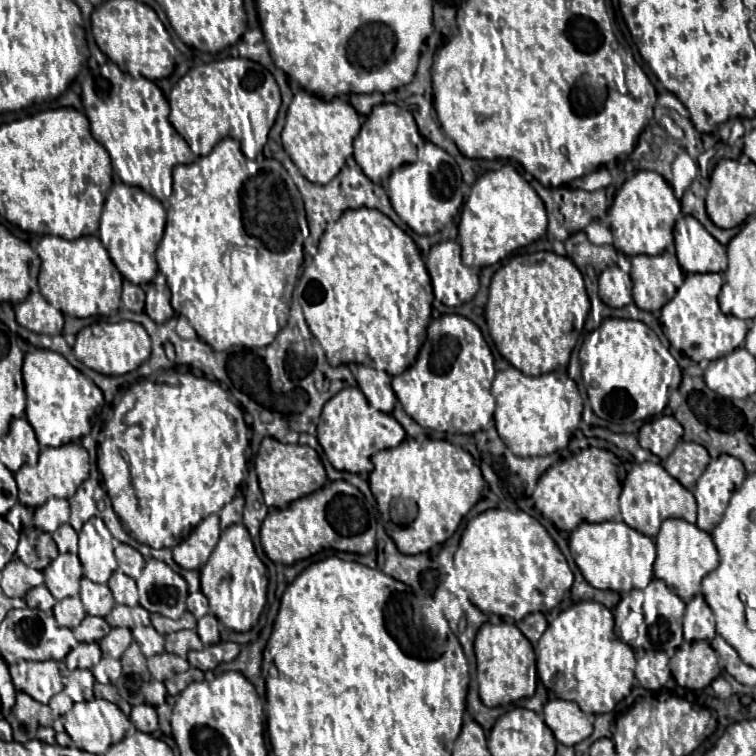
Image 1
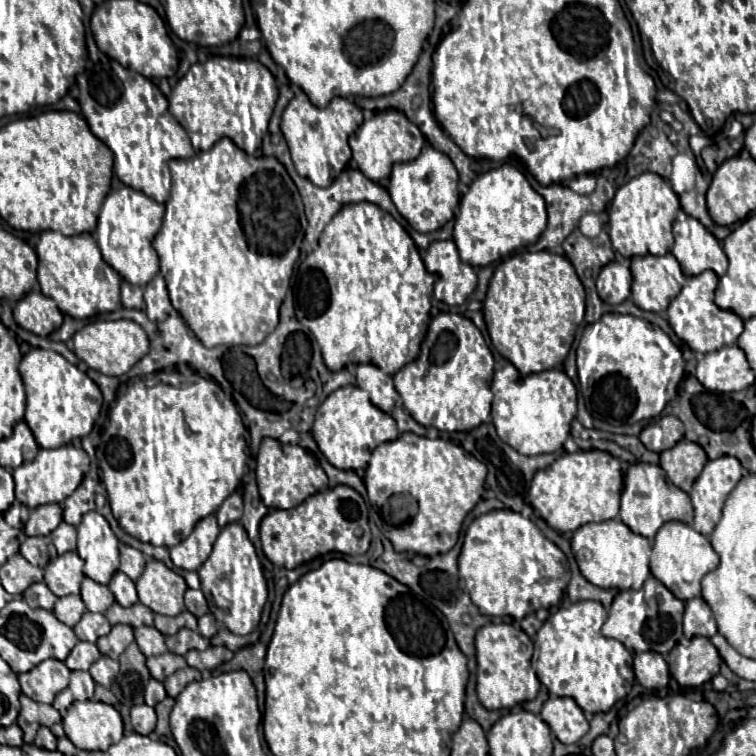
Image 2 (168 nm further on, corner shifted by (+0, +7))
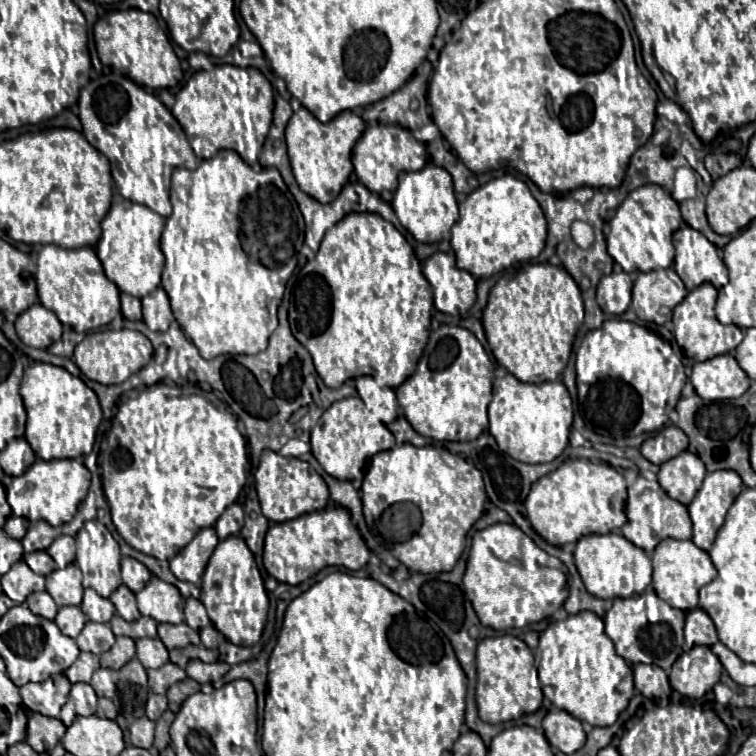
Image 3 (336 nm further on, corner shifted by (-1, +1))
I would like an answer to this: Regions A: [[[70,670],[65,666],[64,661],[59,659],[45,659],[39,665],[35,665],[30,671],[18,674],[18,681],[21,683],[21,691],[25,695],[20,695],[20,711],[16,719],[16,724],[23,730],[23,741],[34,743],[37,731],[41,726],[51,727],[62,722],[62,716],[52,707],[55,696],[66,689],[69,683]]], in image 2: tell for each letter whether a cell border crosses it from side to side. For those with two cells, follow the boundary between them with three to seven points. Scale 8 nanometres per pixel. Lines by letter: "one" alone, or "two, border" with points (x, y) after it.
A: two, border (25, 695), (33, 700), (51, 704)

